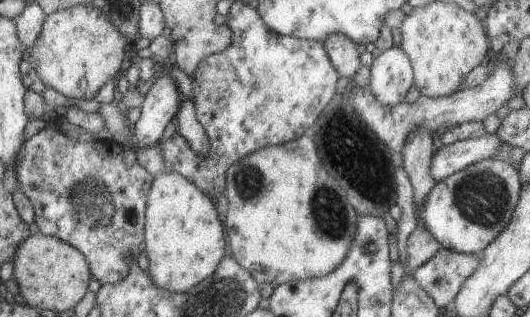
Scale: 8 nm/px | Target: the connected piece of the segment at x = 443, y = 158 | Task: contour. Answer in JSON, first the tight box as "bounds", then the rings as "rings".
{"bounds":[429,132,503,182],"rings":[[[498,132],[485,133],[483,136],[467,138],[457,141],[449,146],[443,145],[435,154],[429,164],[429,172],[437,182],[445,180],[447,176],[475,164],[481,160],[497,159],[499,148],[503,140]]]}

